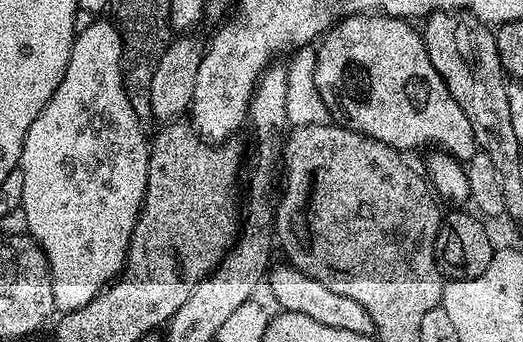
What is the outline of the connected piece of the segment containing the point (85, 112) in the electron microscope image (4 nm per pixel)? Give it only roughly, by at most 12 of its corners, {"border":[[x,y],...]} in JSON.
{"border":[[79,28],[18,169],[56,311],[123,271],[150,143]]}

